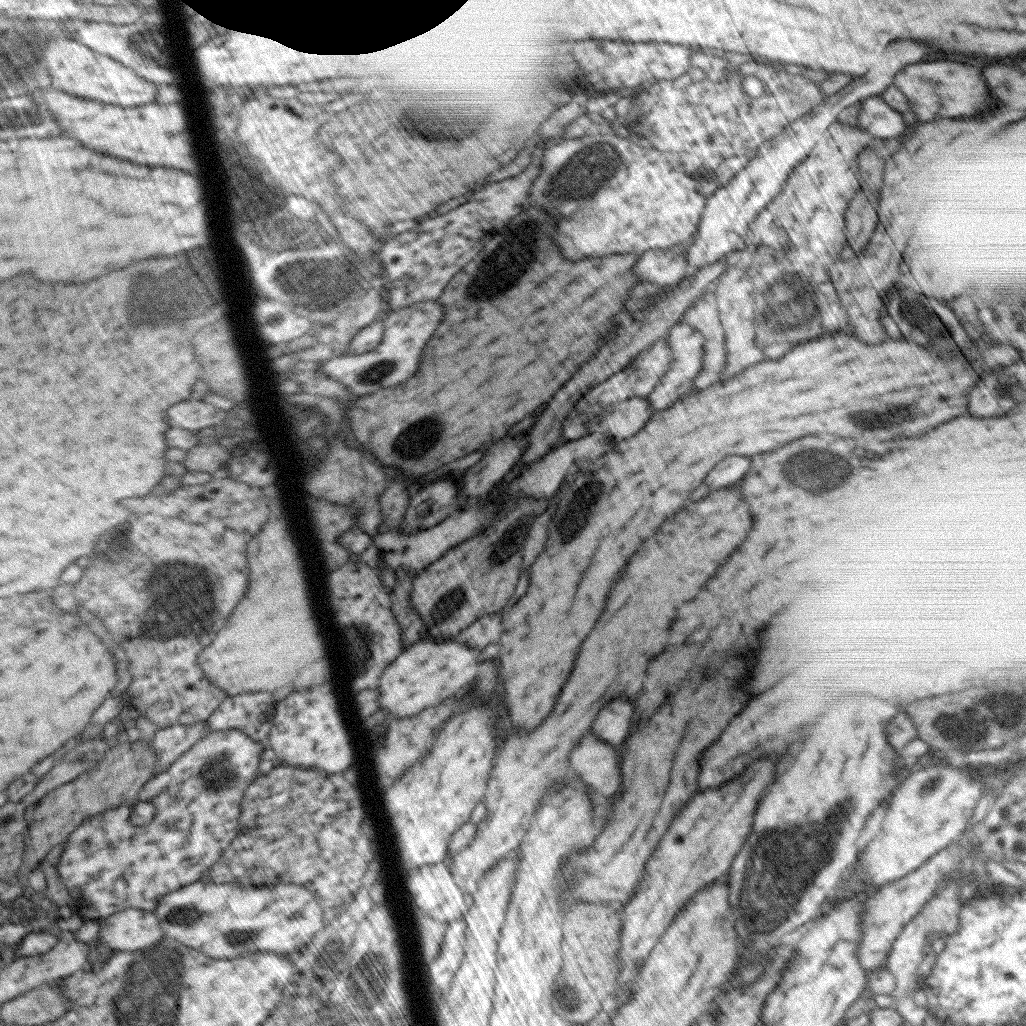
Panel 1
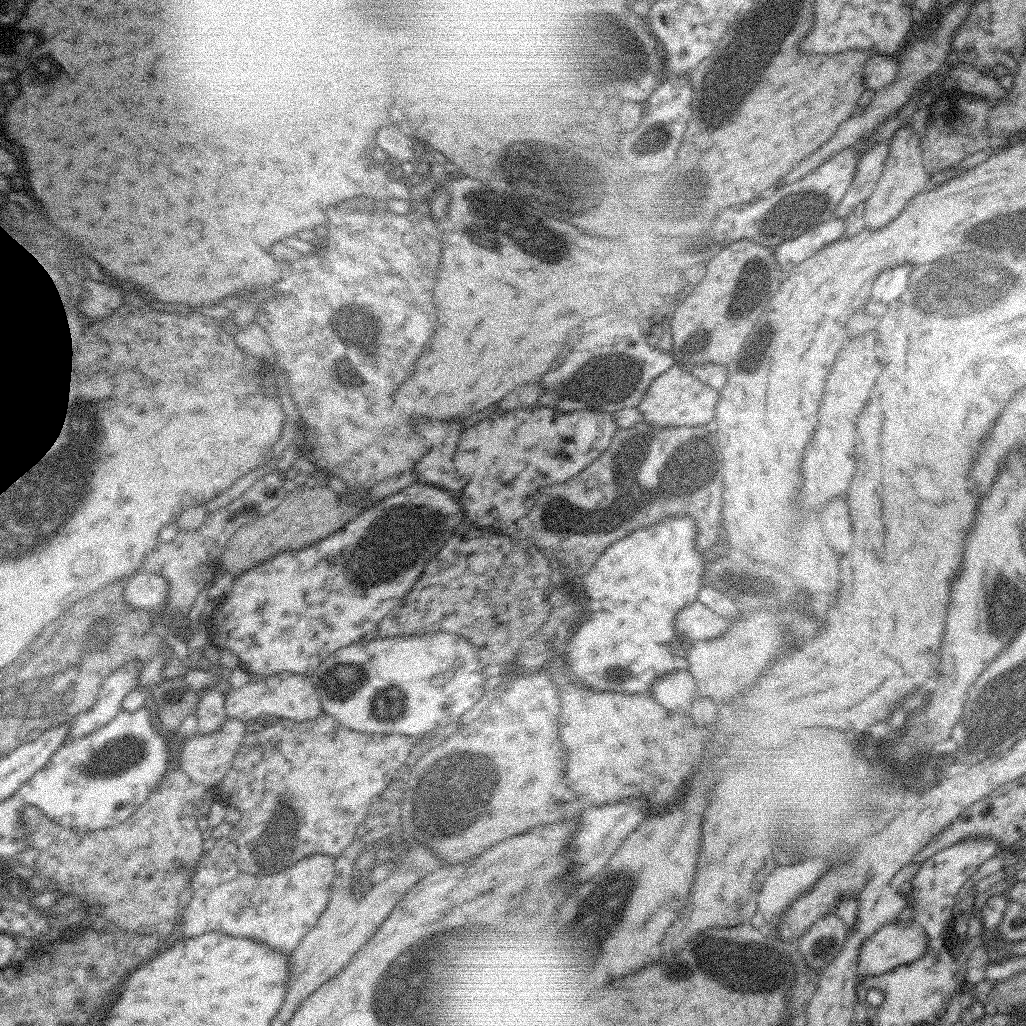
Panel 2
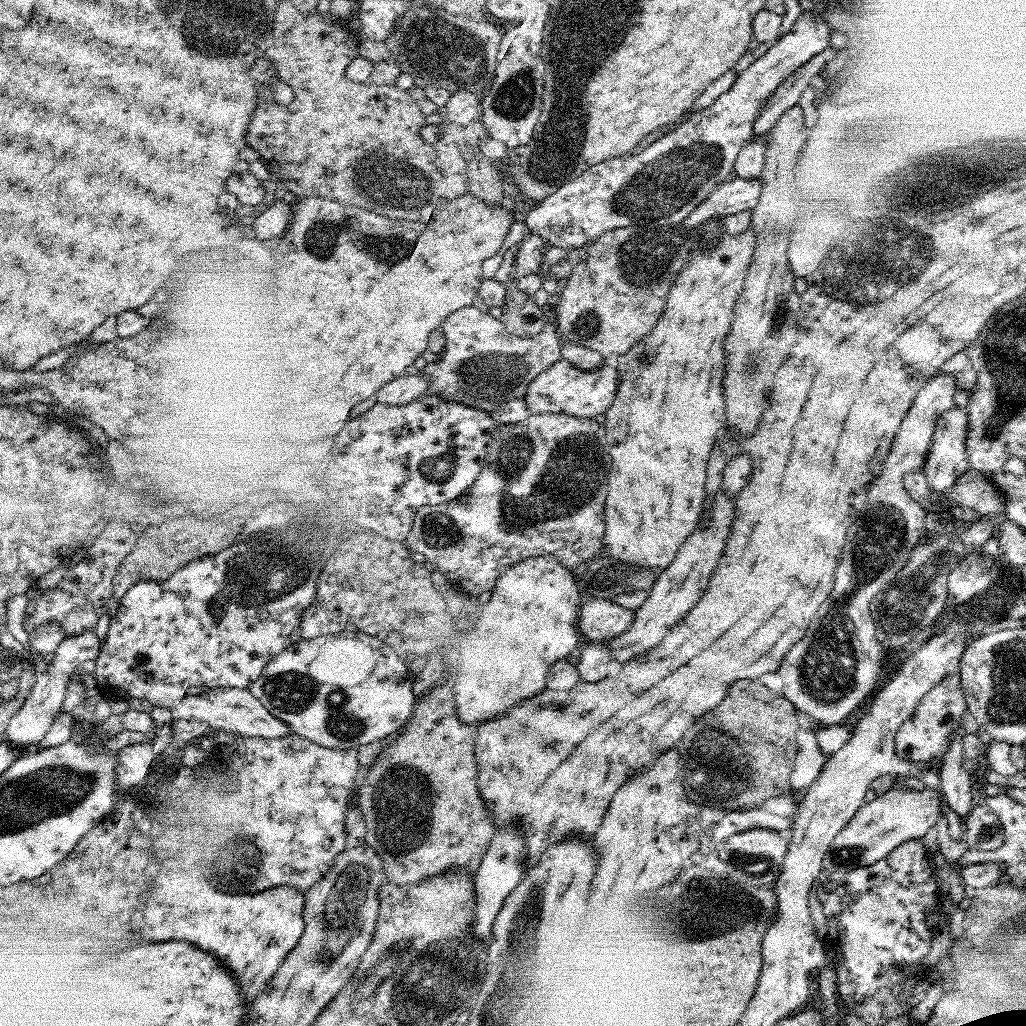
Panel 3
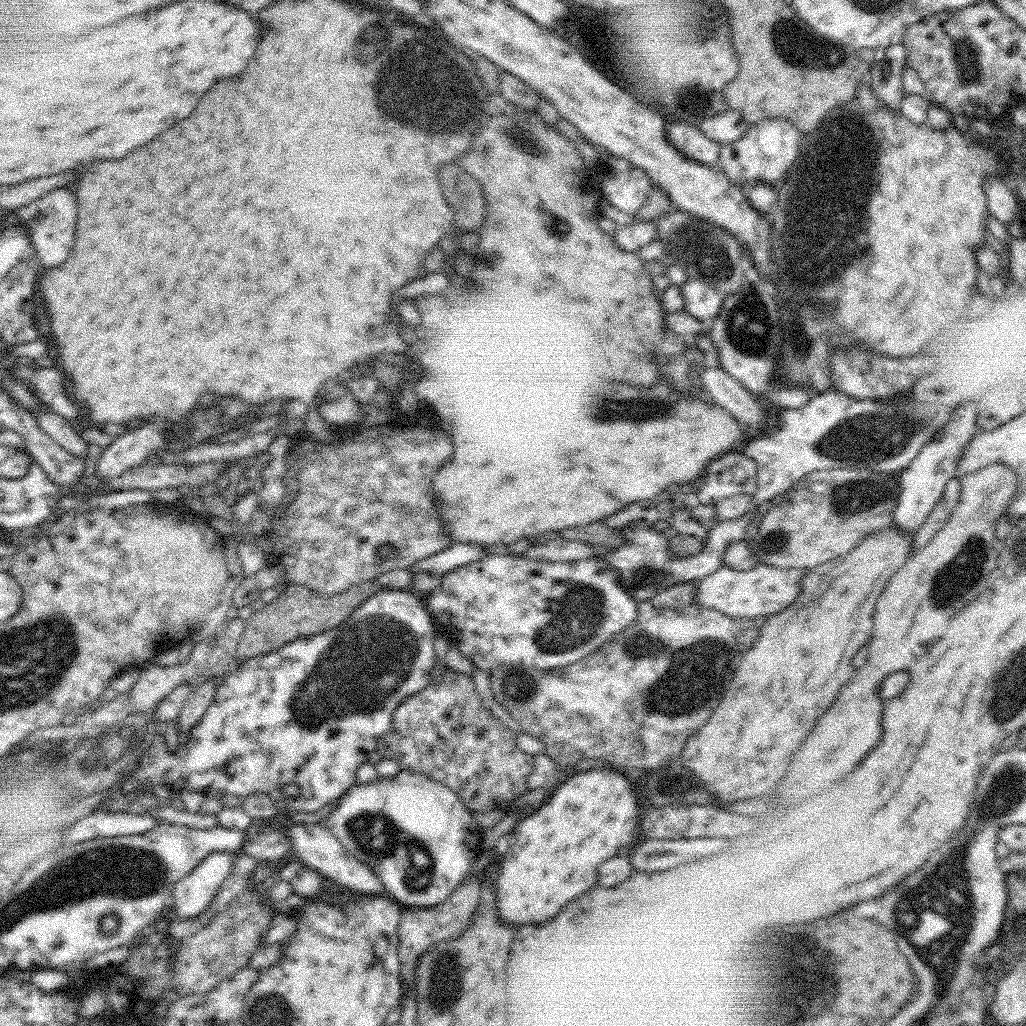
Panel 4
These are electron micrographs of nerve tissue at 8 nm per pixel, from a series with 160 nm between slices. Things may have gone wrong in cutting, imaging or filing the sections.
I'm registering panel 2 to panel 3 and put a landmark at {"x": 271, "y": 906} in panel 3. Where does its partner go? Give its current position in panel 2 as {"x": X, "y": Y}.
{"x": 288, "y": 895}

